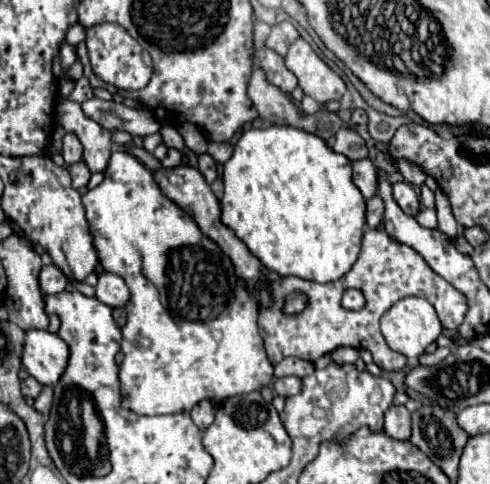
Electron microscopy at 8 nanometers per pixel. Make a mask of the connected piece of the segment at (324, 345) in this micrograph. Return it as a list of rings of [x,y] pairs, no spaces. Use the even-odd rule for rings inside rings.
[[[366,230],[362,238],[362,252],[348,274],[344,274],[336,282],[318,284],[310,280],[302,280],[296,276],[286,276],[282,280],[270,282],[272,286],[272,300],[274,304],[266,310],[258,312],[258,326],[260,336],[266,346],[266,354],[272,364],[278,364],[282,358],[296,356],[308,362],[316,362],[320,356],[330,354],[332,350],[340,346],[352,346],[352,348],[368,348],[374,356],[374,362],[384,370],[402,370],[408,364],[408,358],[390,350],[386,340],[382,340],[380,334],[380,316],[392,308],[402,298],[418,296],[426,298],[438,312],[438,318],[442,324],[446,324],[448,330],[456,330],[466,314],[466,298],[448,284],[442,276],[438,276],[424,258],[414,252],[412,248],[394,242],[384,230]],[[350,288],[356,288],[364,294],[366,304],[360,310],[346,310],[340,300],[342,294]],[[300,292],[306,294],[308,304],[302,310],[300,316],[288,316],[284,312],[286,296]]]

